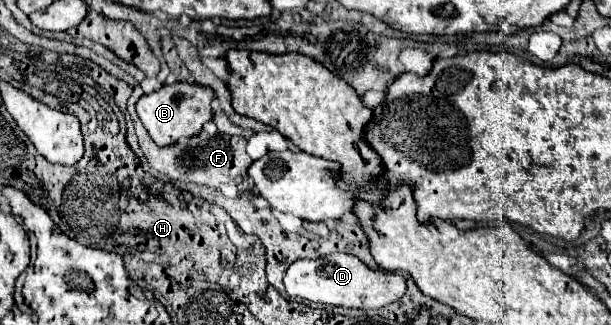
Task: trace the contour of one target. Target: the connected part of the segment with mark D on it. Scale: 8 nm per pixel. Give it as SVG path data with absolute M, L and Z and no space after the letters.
M330 254L314 260L298 260L284 274L286 294L298 300L324 302L346 308L382 308L400 300L406 292L406 280L402 274L372 270L352 254Z

